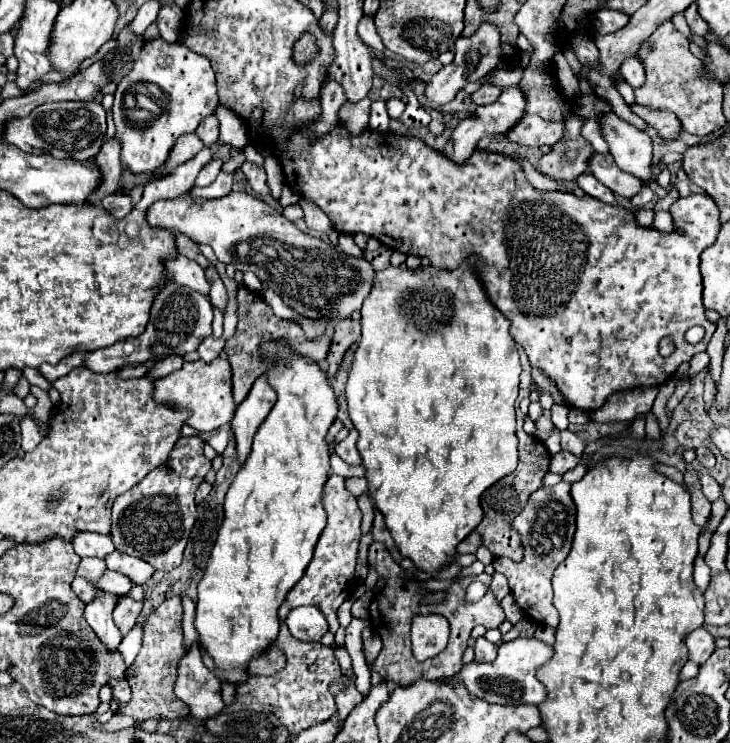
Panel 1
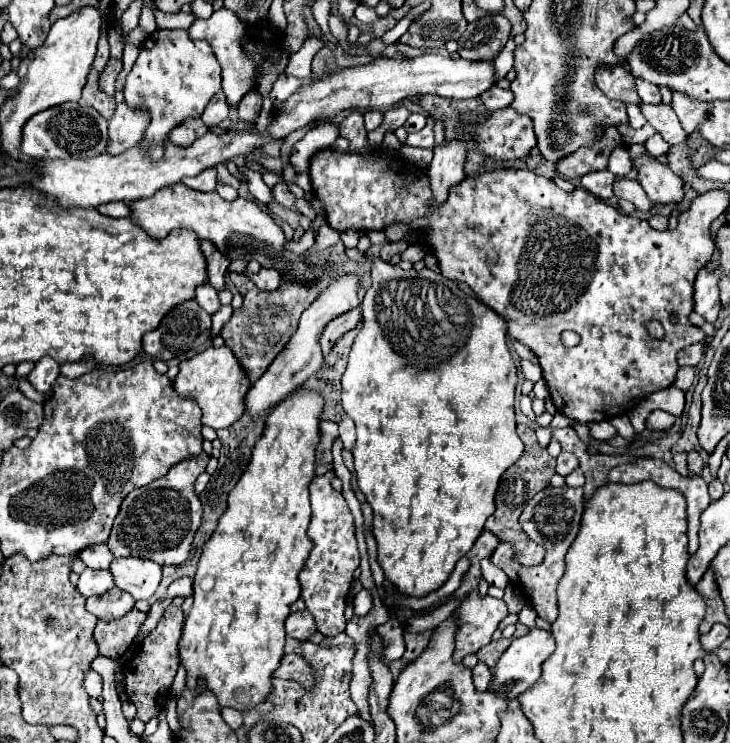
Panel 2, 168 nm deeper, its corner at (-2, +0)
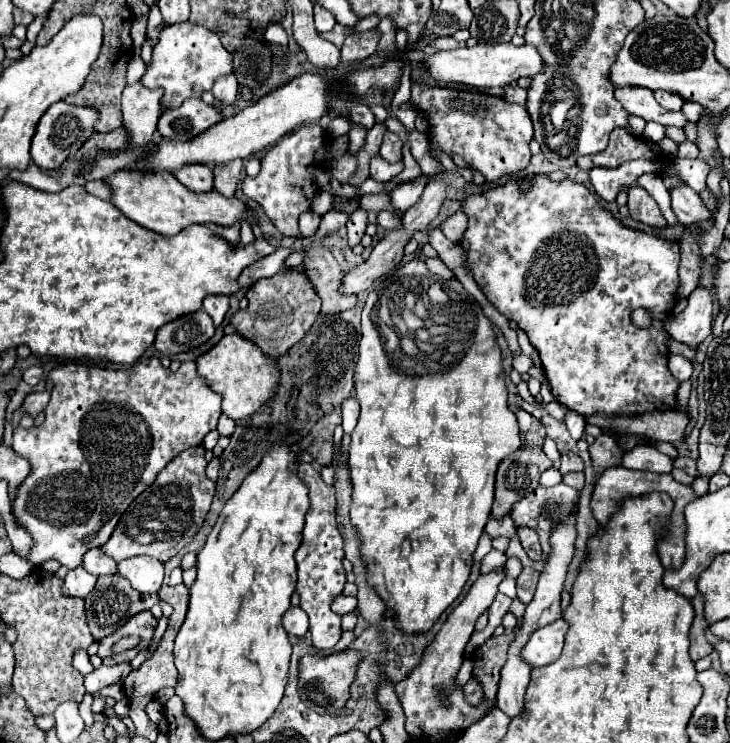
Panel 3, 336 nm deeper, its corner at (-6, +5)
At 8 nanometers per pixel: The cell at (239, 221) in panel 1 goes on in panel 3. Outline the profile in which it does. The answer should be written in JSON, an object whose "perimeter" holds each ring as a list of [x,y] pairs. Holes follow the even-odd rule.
{"perimeter":[[[120,169],[114,175],[102,179],[110,191],[112,191],[112,205],[120,209],[128,219],[136,221],[138,225],[152,229],[160,235],[176,235],[184,227],[196,223],[196,225],[206,225],[206,223],[216,223],[216,225],[234,225],[240,221],[250,221],[256,223],[256,217],[250,215],[244,207],[244,203],[236,197],[226,199],[218,191],[210,193],[192,193],[188,191],[170,171],[154,171],[156,175],[138,175],[138,171],[130,169]]]}

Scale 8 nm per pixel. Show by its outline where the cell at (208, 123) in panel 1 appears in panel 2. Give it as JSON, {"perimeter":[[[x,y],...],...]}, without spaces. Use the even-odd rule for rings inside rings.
{"perimeter":[[[218,92],[214,96],[214,100],[210,100],[210,104],[206,106],[206,110],[202,112],[202,122],[212,128],[212,126],[218,126],[222,120],[226,120],[228,116],[228,104],[226,104],[226,98],[222,92]]]}

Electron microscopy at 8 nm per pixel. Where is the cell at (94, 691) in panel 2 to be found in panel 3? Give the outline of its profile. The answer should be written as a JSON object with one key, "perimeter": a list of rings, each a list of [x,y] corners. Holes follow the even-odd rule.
{"perimeter":[[[78,649],[76,653],[74,653],[74,669],[78,669],[82,675],[88,675],[88,673],[92,673],[92,663],[90,663],[90,657],[88,657],[88,653],[86,653],[86,649]]]}

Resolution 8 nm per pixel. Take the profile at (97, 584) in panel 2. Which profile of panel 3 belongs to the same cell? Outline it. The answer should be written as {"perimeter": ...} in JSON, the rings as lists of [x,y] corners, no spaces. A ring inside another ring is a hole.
{"perimeter":[[[84,567],[72,569],[66,577],[62,577],[62,593],[66,597],[80,597],[84,599],[96,585],[96,577],[90,575]]]}

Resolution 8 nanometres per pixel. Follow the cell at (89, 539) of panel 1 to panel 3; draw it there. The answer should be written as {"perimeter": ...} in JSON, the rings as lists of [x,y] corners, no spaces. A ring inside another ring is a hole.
{"perimeter":[[[90,549],[90,551],[84,555],[82,567],[84,567],[88,573],[96,575],[96,577],[100,577],[100,575],[114,575],[114,573],[116,573],[116,561],[114,561],[112,557],[108,557],[108,555],[104,555],[104,553],[98,551],[98,549]]]}

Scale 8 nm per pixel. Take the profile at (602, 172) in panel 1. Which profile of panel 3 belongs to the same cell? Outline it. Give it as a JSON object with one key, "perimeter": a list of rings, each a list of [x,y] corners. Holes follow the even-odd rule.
{"perimeter":[[[634,187],[634,189],[628,191],[628,211],[630,211],[630,217],[634,221],[642,221],[650,227],[664,229],[668,225],[666,219],[662,217],[662,213],[660,213],[656,201],[642,187]]]}

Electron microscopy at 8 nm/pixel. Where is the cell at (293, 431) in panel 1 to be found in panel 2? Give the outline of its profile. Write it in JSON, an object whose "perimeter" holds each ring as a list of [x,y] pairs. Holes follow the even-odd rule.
{"perimeter":[[[298,388],[292,396],[272,408],[266,418],[262,438],[254,446],[254,456],[242,474],[242,480],[228,496],[228,508],[218,522],[212,538],[204,544],[198,570],[194,576],[194,606],[184,622],[180,638],[180,660],[186,668],[186,684],[194,688],[202,676],[216,694],[220,706],[232,706],[240,712],[262,702],[270,690],[272,672],[284,656],[284,620],[290,604],[300,596],[298,572],[314,546],[308,536],[310,526],[310,482],[316,476],[316,446],[320,442],[320,416],[324,396]]]}

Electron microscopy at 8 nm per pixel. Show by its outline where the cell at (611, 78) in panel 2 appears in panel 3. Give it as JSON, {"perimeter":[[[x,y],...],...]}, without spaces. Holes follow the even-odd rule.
{"perimeter":[[[622,87],[616,89],[616,99],[622,103],[622,107],[630,115],[638,115],[644,121],[654,121],[664,127],[684,127],[688,119],[684,117],[682,111],[672,113],[660,107],[660,103],[654,99],[654,93],[642,87]]]}

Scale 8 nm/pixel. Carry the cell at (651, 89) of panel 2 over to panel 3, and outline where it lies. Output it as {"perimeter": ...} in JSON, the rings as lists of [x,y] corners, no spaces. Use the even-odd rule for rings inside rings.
{"perimeter":[[[656,91],[656,101],[664,107],[664,109],[670,109],[670,111],[680,111],[682,105],[684,105],[684,99],[678,97],[678,95],[672,95],[668,91]]]}

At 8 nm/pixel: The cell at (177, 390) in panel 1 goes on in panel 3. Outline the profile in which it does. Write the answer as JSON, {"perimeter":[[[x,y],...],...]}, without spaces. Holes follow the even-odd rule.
{"perimeter":[[[238,333],[224,335],[218,345],[198,357],[196,365],[206,383],[222,395],[222,413],[234,421],[250,417],[254,411],[258,411],[258,407],[262,407],[278,387],[278,361],[264,355],[260,347],[254,347],[254,343]]]}

